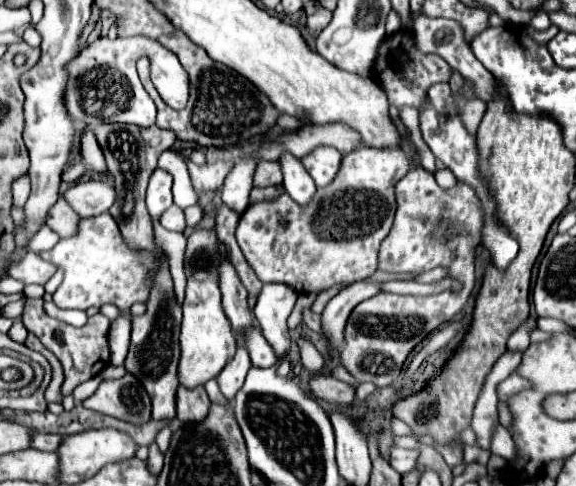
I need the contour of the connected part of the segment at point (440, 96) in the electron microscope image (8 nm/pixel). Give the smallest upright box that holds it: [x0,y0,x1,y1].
[428,82,451,112]

